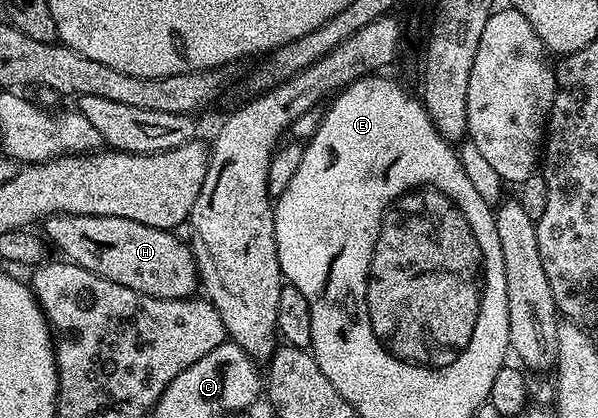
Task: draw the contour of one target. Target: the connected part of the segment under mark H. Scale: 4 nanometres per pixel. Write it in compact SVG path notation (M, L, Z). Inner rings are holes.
M52 214L50 218L44 219L43 226L45 226L43 234L48 245L52 249L54 246L64 261L73 262L87 272L95 272L95 276L106 278L115 284L123 284L123 288L131 288L135 292L167 300L191 298L198 293L199 279L193 247L186 239L184 242L180 238L180 233L151 228L147 224L139 224L139 220L127 220L123 216Z

